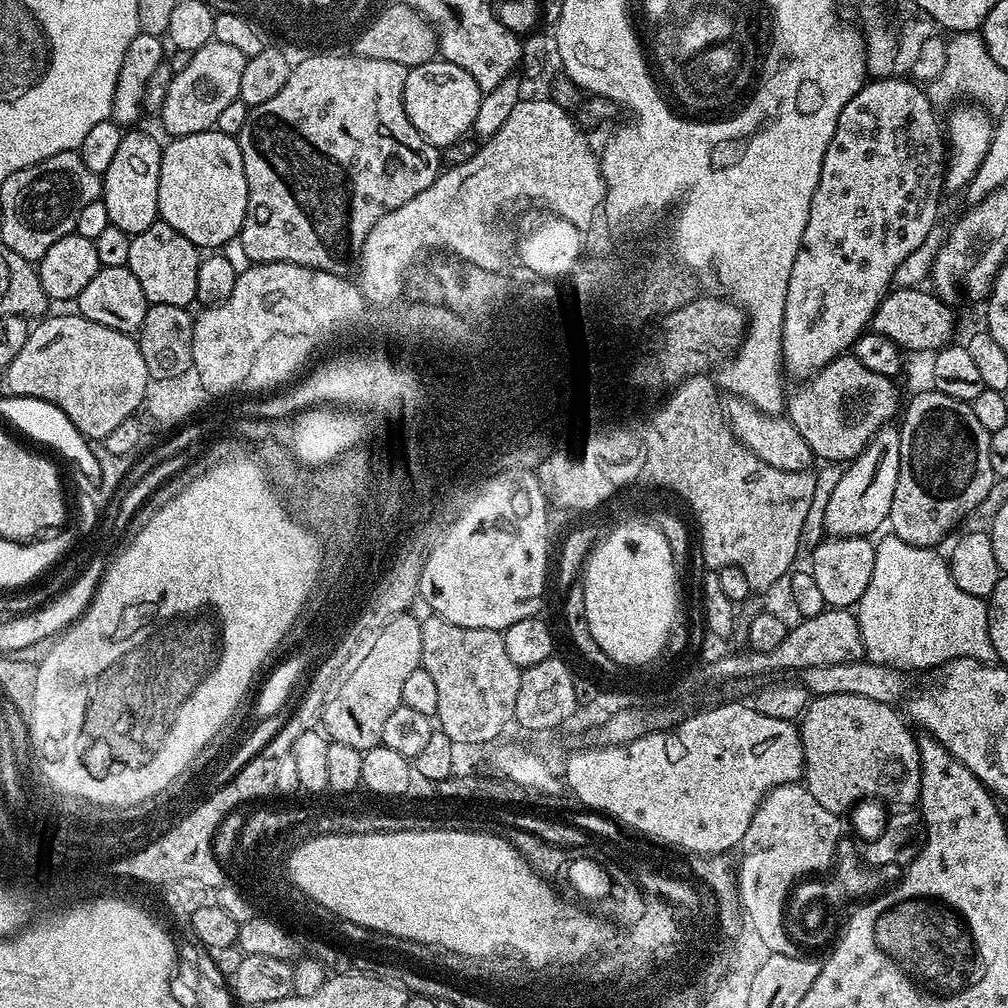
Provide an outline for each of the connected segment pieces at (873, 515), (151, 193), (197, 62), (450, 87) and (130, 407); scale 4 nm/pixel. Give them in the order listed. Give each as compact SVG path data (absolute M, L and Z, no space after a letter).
M885 426L866 445L863 452L856 455L844 468L830 502L826 502L824 531L829 537L866 536L872 532L879 533L885 527L890 514L890 502L894 502L894 486L898 482L900 469L900 429L896 426Z
M136 130L124 132L110 166L102 174L102 199L109 224L118 226L118 230L126 230L129 236L134 237L146 230L146 226L155 224L160 215L158 178L164 153L161 141L156 141L150 133L132 131Z
M215 42L193 52L184 69L173 75L165 101L158 111L158 118L169 132L167 135L175 138L209 131L215 125L218 114L222 114L222 109L238 99L245 59L242 50Z
M435 58L425 64L408 68L404 87L406 114L414 130L422 133L429 145L451 146L457 143L461 139L460 135L471 129L478 114L481 95L474 78L470 78L470 74L462 70L462 66L454 66L454 62L449 60Z
M49 315L29 331L26 346L7 361L7 391L53 403L89 441L103 441L120 422L135 417L150 379L146 361L129 333L71 315Z

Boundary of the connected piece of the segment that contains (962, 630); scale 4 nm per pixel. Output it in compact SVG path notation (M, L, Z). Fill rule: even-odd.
M884 534L875 541L876 557L874 558L874 574L870 574L870 586L866 586L866 594L862 594L859 604L855 605L854 615L860 623L860 633L864 638L864 654L873 664L886 664L889 668L905 670L904 668L928 668L943 665L949 660L955 660L957 656L969 656L971 660L983 660L992 662L996 660L996 651L990 640L990 630L988 629L988 606L981 597L974 594L966 594L966 590L961 590L958 582L948 569L948 561L943 555L939 556L939 551L931 548L919 548L913 544L907 544L899 540L897 536Z

